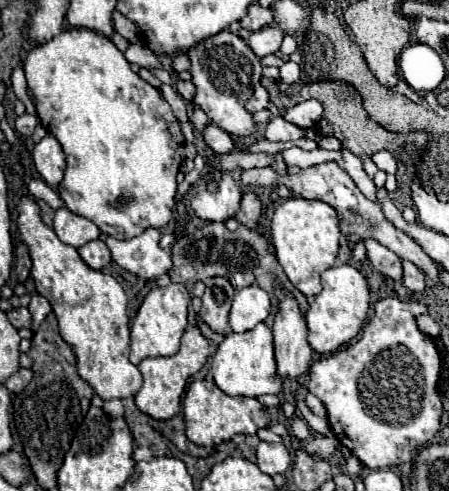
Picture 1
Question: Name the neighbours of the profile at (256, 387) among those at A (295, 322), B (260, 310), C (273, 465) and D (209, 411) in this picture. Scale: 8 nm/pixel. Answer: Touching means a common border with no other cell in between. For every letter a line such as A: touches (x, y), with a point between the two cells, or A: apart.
A: touches (274, 356)
B: touches (246, 330)
C: apart
D: touches (231, 395)

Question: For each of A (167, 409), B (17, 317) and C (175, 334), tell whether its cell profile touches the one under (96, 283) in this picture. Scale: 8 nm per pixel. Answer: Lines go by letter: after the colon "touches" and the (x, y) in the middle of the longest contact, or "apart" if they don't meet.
A: touches (142, 380)
B: apart
C: touches (129, 343)

